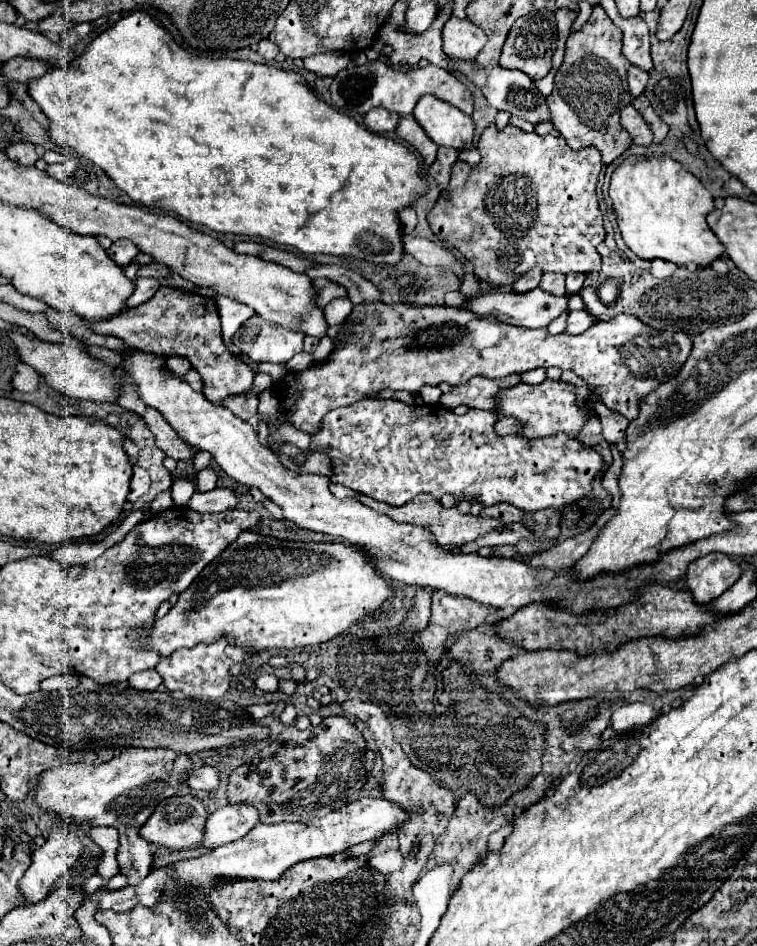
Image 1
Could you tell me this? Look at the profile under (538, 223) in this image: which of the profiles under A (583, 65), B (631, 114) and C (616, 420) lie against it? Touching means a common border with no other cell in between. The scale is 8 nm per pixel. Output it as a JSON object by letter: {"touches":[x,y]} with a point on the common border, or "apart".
{"A":{"touches":[582,147]},"B":"apart","C":"apart"}

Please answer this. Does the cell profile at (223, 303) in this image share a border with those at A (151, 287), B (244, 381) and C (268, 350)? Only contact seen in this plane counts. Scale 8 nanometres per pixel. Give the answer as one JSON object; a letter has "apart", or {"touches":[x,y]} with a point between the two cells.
{"A":"apart","B":{"touches":[219,321]},"C":{"touches":[240,326]}}

